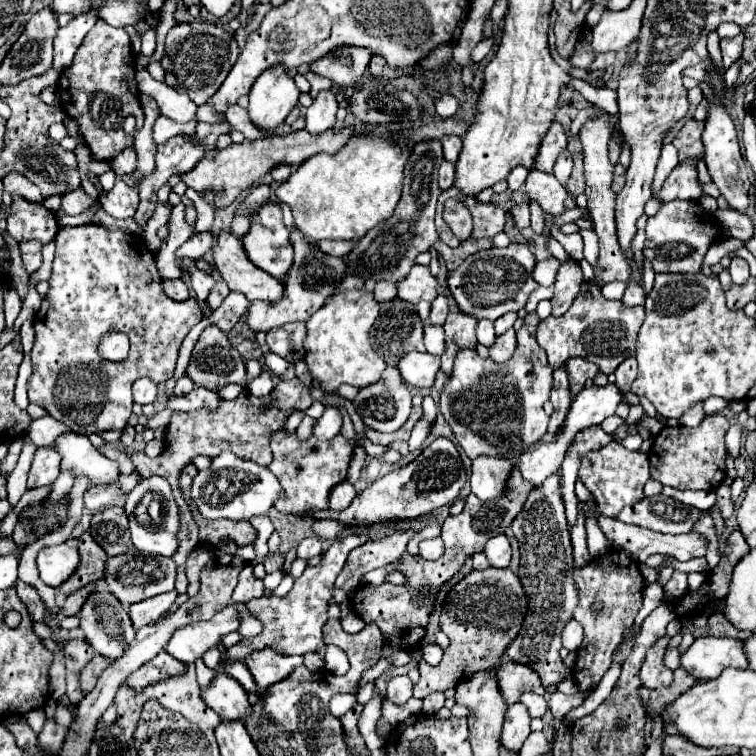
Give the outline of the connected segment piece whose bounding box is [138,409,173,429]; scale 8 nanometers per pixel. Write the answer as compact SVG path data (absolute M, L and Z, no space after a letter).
M164 409L163 411L157 413L151 419L145 417L144 415L139 416L138 423L142 424L145 428L155 429L159 426L167 426L172 412L169 409Z

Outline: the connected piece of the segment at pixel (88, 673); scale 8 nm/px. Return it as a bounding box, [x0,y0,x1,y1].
[80,655,108,695]

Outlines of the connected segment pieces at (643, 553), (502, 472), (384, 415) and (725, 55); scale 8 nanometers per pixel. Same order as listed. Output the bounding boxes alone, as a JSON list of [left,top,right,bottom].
[[596,513,706,562],[470,457,514,501],[352,367,412,433],[720,33,744,69]]

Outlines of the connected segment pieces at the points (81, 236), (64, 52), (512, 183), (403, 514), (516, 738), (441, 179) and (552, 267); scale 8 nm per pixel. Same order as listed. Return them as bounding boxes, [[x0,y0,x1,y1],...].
[[28,225,202,435],[54,13,96,71],[506,165,528,191],[302,437,466,525],[500,703,530,753],[438,161,454,189],[534,257,560,285]]

